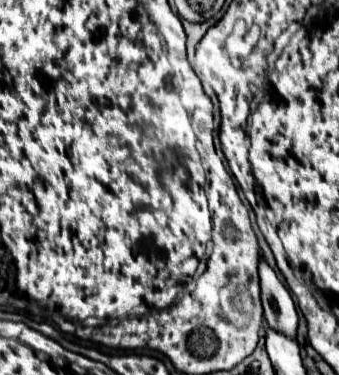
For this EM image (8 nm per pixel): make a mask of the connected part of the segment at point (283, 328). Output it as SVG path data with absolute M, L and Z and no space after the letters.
M260 259L260 263L258 263L258 275L260 275L262 307L264 307L264 317L266 317L268 325L284 335L296 337L298 313L296 313L292 295L280 283L276 273L264 259Z

